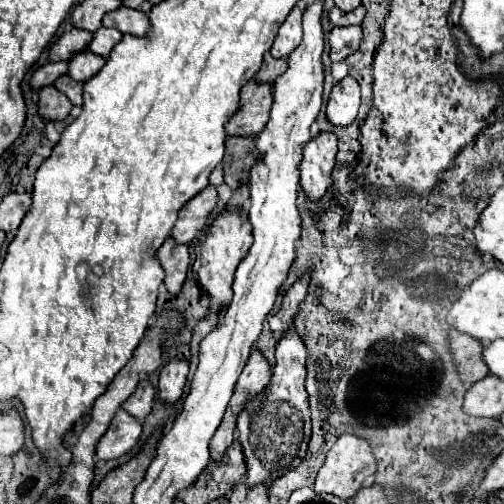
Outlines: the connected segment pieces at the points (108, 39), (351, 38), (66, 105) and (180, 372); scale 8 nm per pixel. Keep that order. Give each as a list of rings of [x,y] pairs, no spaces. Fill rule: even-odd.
[[[100,27],[100,31],[94,33],[94,39],[90,41],[88,51],[96,53],[96,55],[102,55],[102,57],[108,57],[108,53],[110,53],[112,47],[114,47],[114,43],[118,43],[120,39],[122,39],[122,33],[120,33],[120,31]]]
[[[358,25],[350,27],[334,27],[328,35],[330,43],[330,59],[332,61],[342,61],[348,55],[352,55],[358,49],[358,43],[362,39],[362,31]]]
[[[48,85],[38,91],[38,115],[48,121],[64,121],[72,109],[72,103],[58,93],[56,87]]]
[[[170,359],[166,365],[160,367],[160,399],[166,403],[176,403],[182,397],[182,389],[186,385],[186,375],[188,375],[188,361],[184,359]]]

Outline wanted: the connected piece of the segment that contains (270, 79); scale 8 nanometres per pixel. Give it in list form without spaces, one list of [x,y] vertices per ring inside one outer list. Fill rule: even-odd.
[[[270,53],[264,55],[264,63],[260,67],[260,71],[256,73],[256,81],[258,83],[274,83],[274,79],[278,75],[282,75],[286,71],[286,61],[284,59],[274,59]]]

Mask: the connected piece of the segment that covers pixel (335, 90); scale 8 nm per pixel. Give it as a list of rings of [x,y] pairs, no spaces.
[[[344,77],[340,83],[332,87],[326,107],[326,119],[336,127],[346,127],[356,119],[358,107],[360,107],[360,87],[356,79]]]

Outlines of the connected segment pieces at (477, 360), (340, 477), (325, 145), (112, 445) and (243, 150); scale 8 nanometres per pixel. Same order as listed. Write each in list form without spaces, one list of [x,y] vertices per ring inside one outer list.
[[[450,329],[448,349],[452,353],[452,361],[458,369],[462,383],[472,385],[478,379],[486,377],[486,363],[482,363],[482,343]]]
[[[340,435],[334,447],[328,451],[324,465],[320,467],[314,483],[316,493],[332,493],[340,499],[350,499],[362,487],[362,481],[374,473],[374,455],[370,445],[356,435]]]
[[[320,133],[304,145],[300,163],[300,185],[308,201],[318,201],[332,185],[332,169],[336,165],[336,135]]]
[[[118,409],[114,419],[110,421],[108,431],[102,435],[102,439],[96,445],[96,457],[98,459],[122,457],[138,443],[140,433],[142,433],[140,423],[132,415],[128,415],[124,409]]]
[[[226,137],[224,147],[224,183],[230,189],[238,189],[248,181],[250,167],[254,165],[254,159],[258,159],[258,151],[254,151],[254,141],[250,137]]]

